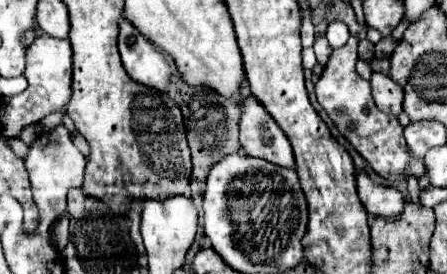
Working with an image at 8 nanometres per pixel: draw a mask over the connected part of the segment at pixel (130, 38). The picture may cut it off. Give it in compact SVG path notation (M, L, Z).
M125 18L119 20L119 54L127 74L149 88L165 90L169 84L169 64L163 54Z

